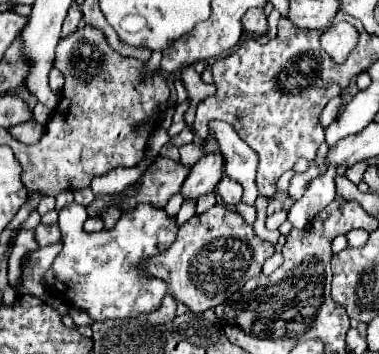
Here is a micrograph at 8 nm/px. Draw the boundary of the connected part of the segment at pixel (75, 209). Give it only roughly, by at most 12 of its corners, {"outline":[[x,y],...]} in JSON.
{"outline":[[139,203],[113,229],[57,223],[45,285],[95,321],[157,311],[167,283],[143,263],[175,243],[177,219]]}

